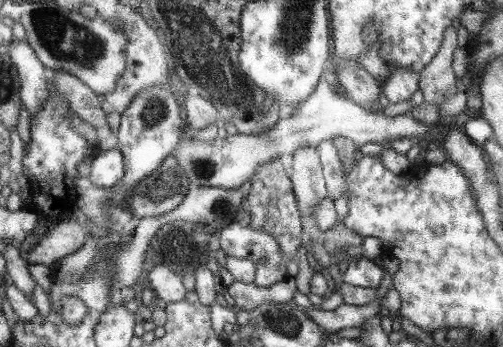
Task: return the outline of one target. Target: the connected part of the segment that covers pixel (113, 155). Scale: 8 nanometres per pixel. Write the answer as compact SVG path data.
M117 148L95 156L90 181L98 187L113 188L124 177L123 155Z

